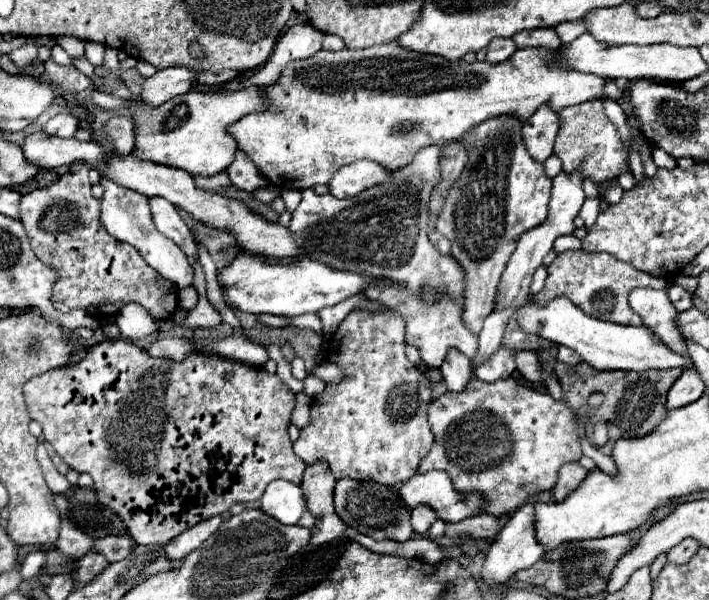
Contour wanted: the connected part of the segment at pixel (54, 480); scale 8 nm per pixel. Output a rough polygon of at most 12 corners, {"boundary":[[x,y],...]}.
{"boundary":[[39,445],[37,459],[53,493],[67,493],[69,481]]}

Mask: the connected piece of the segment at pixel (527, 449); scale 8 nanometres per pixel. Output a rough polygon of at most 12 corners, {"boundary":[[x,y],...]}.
{"boundary":[[513,377],[429,405],[419,473],[499,517],[583,457],[589,417]]}

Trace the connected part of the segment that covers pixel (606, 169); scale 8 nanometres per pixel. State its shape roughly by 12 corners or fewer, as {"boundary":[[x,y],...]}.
{"boundary":[[601,99],[559,113],[563,173],[595,185],[629,169]]}

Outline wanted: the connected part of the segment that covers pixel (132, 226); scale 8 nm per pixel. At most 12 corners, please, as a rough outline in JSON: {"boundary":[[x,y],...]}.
{"boundary":[[109,179],[101,221],[177,289],[193,287],[185,253],[151,219],[149,199]]}

